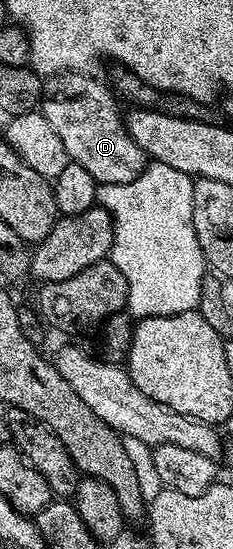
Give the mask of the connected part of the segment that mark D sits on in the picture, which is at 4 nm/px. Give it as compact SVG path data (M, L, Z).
M63 73L54 80L55 87L48 86L43 92L41 110L45 121L53 125L70 162L81 165L93 173L95 182L128 183L148 166L149 159L129 137L124 112L119 112L110 91L87 73Z

